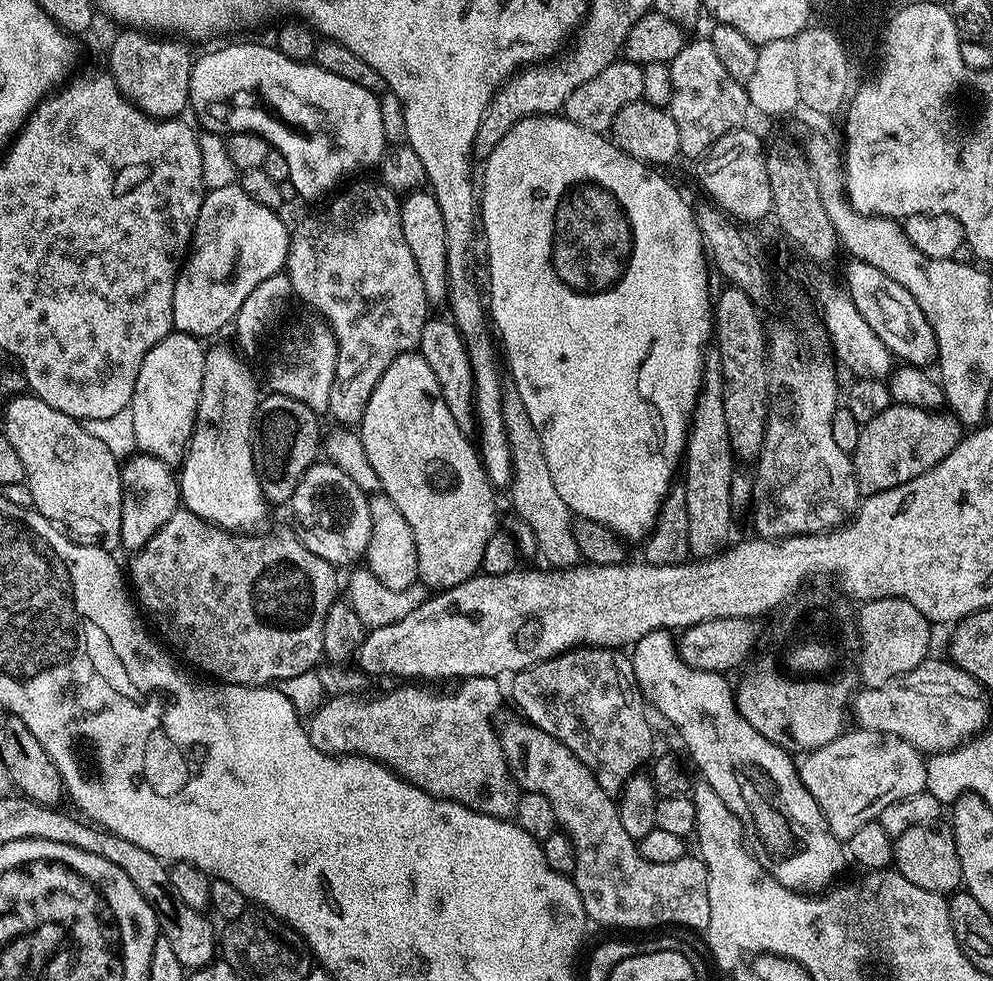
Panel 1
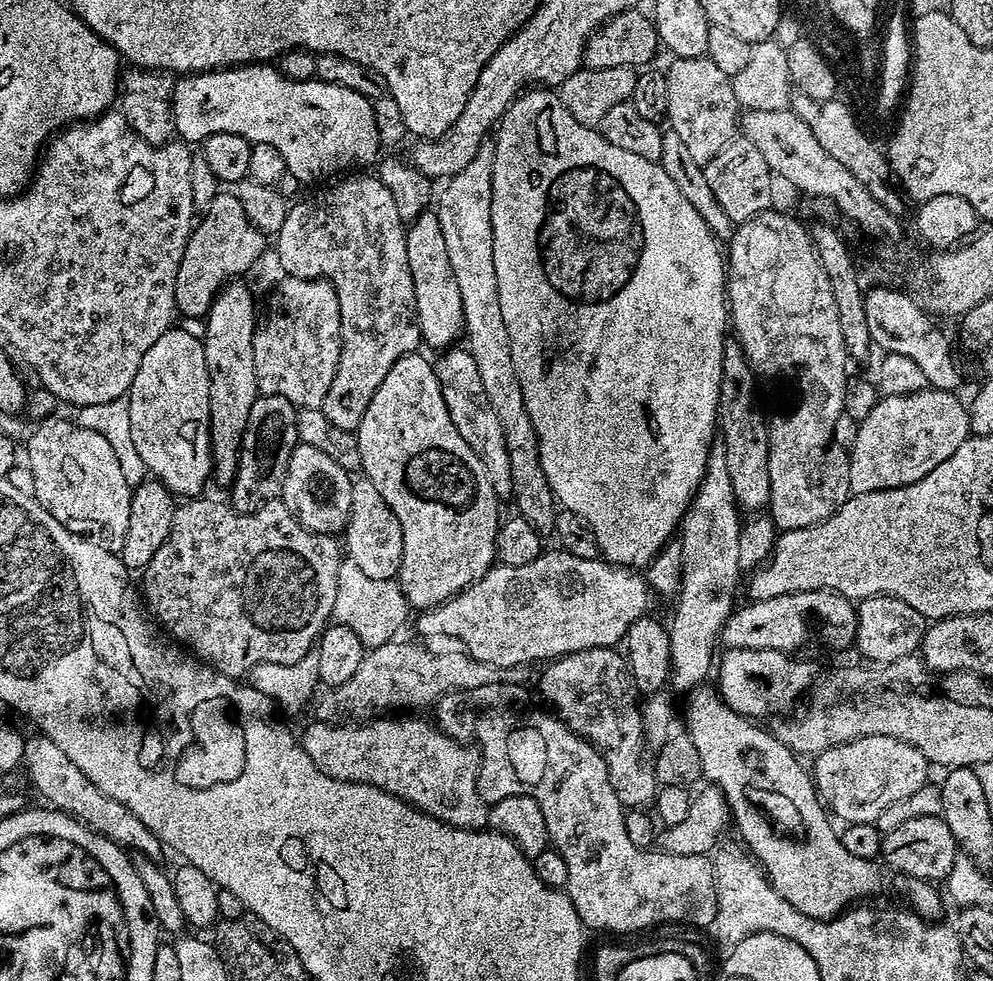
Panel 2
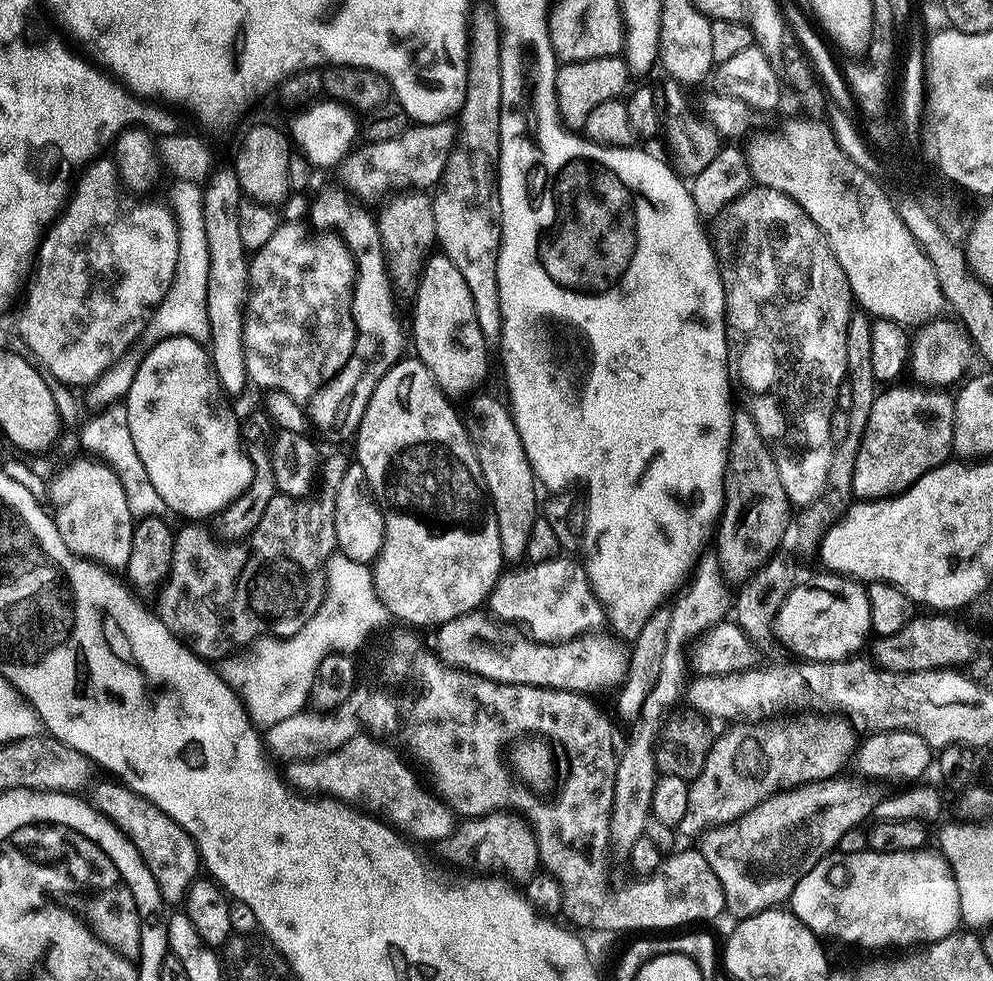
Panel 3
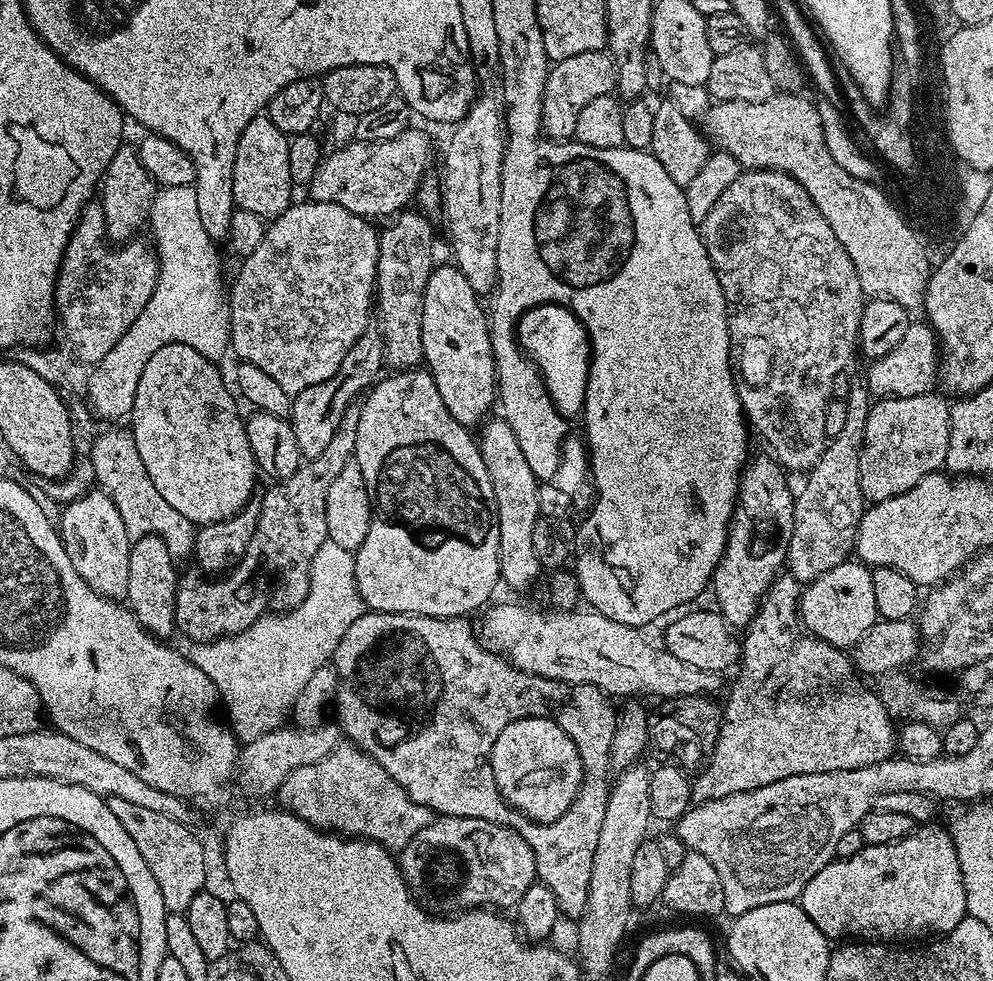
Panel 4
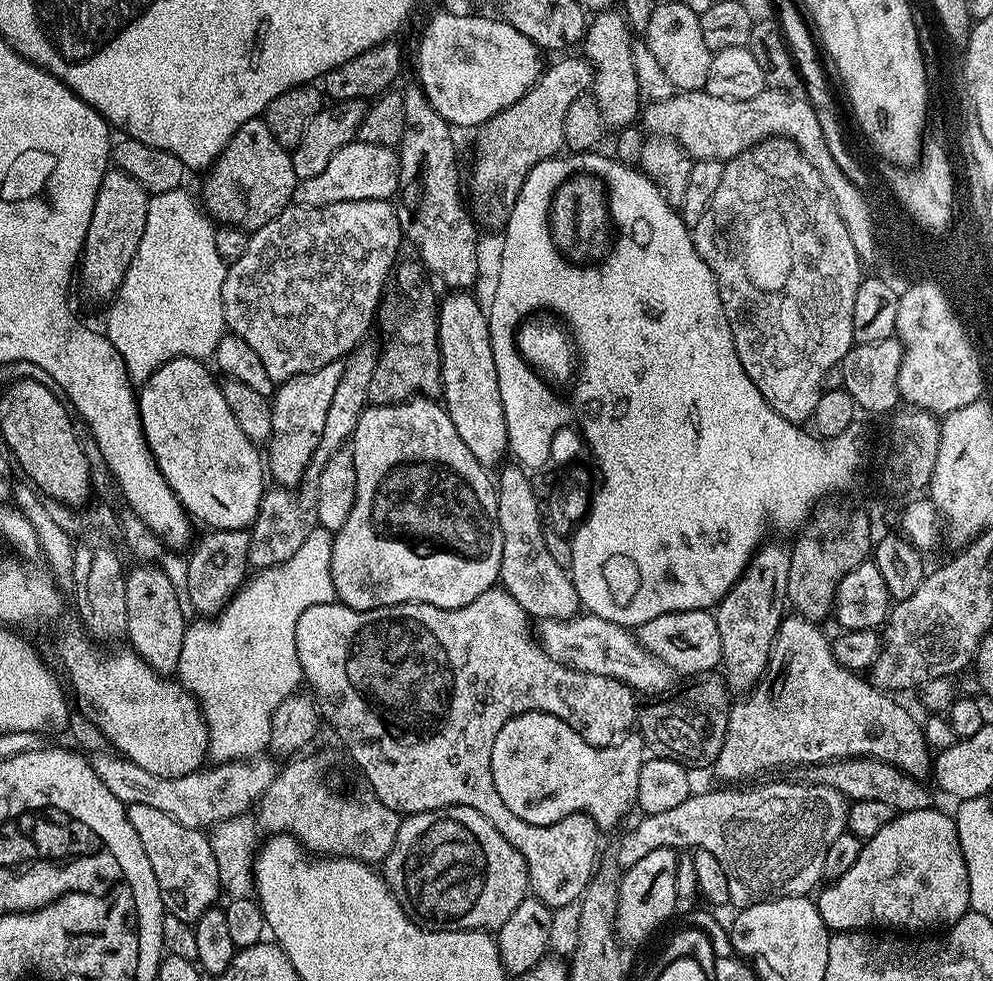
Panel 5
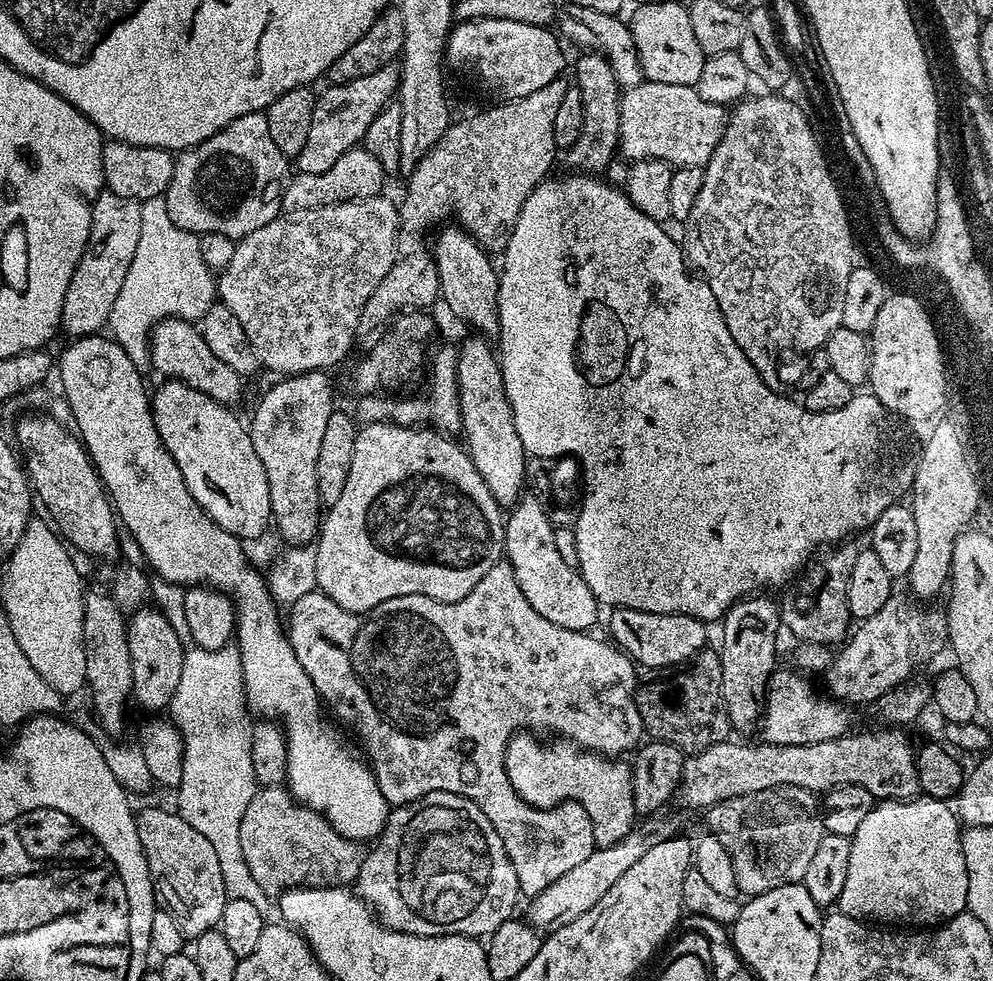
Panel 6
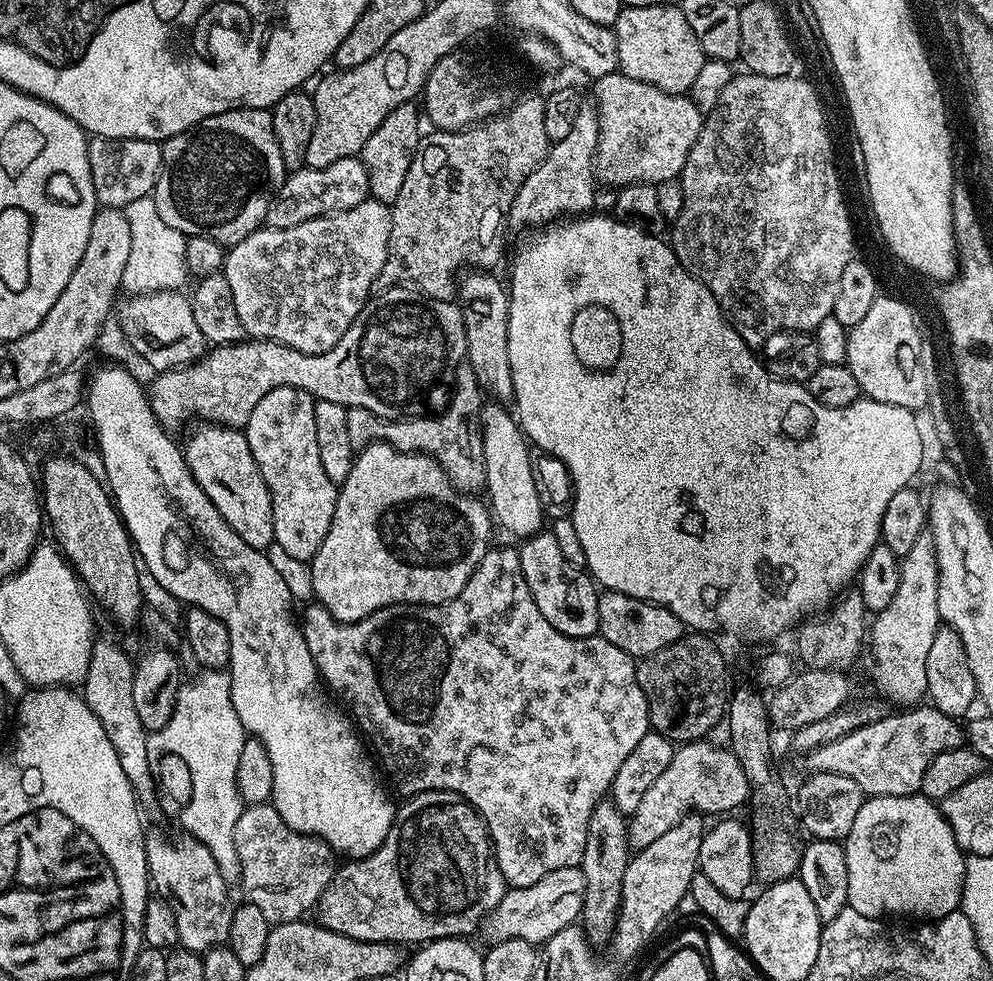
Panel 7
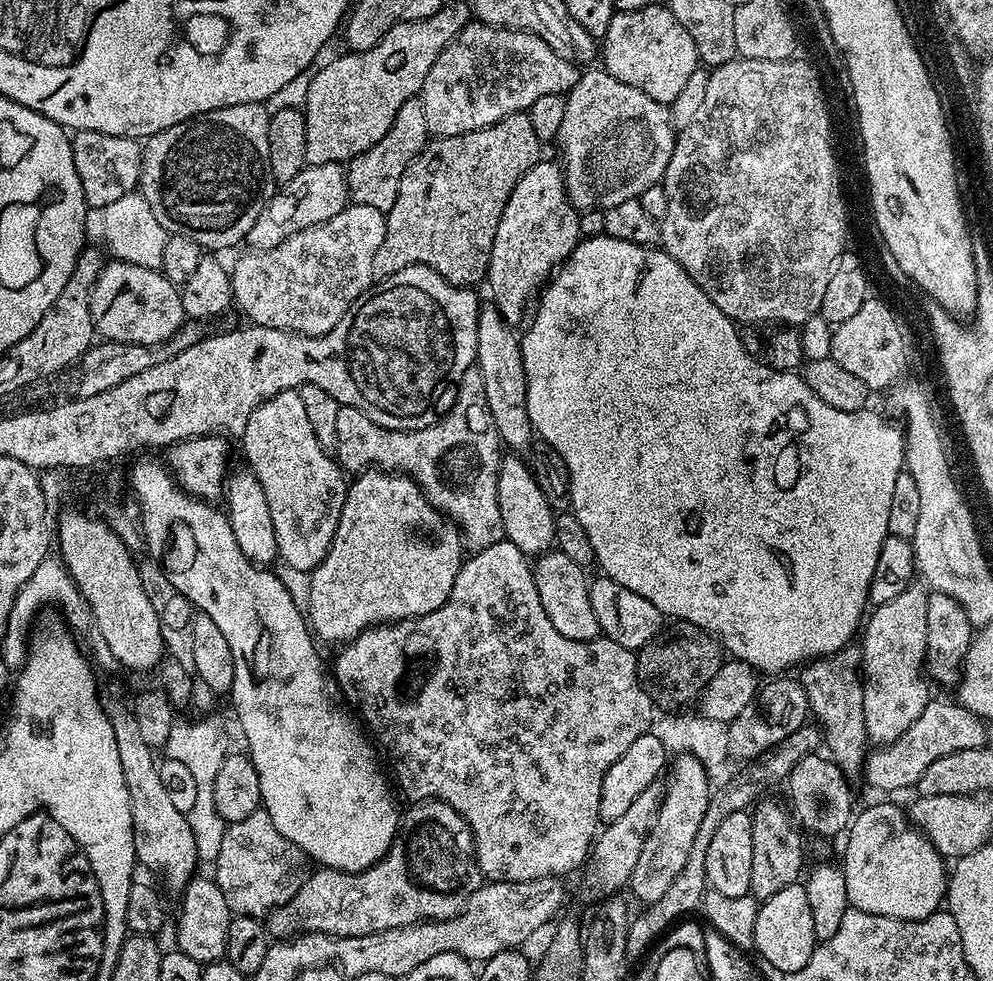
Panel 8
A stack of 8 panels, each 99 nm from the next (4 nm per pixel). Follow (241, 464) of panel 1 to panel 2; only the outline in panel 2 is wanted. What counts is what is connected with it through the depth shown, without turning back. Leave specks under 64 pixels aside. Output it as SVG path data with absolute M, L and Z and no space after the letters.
M229 282L216 293L208 315L204 320L204 353L206 366L210 370L210 430L212 436L212 466L215 479L220 479L224 486L231 485L236 479L236 458L240 454L240 440L246 430L246 418L250 418L250 406L254 406L258 395L256 375L254 374L254 334L258 323L256 304L252 301L252 292L244 282Z

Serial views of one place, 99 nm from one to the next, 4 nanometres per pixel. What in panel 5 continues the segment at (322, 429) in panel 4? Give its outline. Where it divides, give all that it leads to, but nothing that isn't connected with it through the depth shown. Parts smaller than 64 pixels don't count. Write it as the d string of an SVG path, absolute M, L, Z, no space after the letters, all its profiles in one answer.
M343 363L327 364L313 372L298 374L294 378L283 381L275 389L271 397L272 437L266 442L266 468L277 485L296 488L304 479L304 471L318 446L318 438L322 438L322 426L326 426L326 410L330 410L330 402L334 399L334 389L338 387L338 378L342 378Z

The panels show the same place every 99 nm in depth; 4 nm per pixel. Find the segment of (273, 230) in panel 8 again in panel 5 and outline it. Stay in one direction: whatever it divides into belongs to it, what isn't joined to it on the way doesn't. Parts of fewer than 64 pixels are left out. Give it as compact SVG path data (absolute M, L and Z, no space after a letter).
M355 139L332 155L326 170L296 185L295 203L301 208L321 208L334 202L391 201L400 186L400 158L393 149Z

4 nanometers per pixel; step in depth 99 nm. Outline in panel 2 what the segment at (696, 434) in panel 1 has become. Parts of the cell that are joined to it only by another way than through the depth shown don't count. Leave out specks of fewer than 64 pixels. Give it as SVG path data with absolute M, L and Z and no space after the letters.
M713 443L708 450L708 461L704 467L704 477L698 490L692 496L692 504L686 510L683 520L680 521L678 539L682 546L682 562L684 563L684 577L680 583L680 595L675 601L676 613L672 616L672 625L667 625L666 631L670 642L670 684L673 684L683 694L691 693L701 687L708 676L708 671L713 671L714 657L717 655L718 637L722 626L728 620L728 615L734 610L732 595L736 592L736 582L742 575L738 562L738 538L742 512L734 498L734 486L730 486L730 473L726 470L726 454L723 443Z

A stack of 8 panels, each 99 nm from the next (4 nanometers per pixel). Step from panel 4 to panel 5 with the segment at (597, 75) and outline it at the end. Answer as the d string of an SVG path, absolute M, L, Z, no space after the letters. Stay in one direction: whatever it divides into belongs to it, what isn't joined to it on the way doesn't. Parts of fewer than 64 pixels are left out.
M580 54L568 56L557 64L549 63L540 73L536 85L526 95L518 98L514 106L490 118L479 129L480 137L476 140L476 161L472 164L472 192L476 195L477 202L484 207L484 220L490 227L496 230L503 229L508 222L508 216L512 212L526 174L530 174L530 170L534 170L538 162L553 159L559 153L556 151L564 148L562 122L566 118L566 110L570 108L570 102L574 102L574 98L585 95L591 89L592 74L592 65Z

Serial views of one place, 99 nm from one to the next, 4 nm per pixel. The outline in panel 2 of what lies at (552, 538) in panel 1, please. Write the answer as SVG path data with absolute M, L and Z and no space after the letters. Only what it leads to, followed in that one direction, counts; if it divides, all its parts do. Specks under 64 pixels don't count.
M486 142L478 150L478 154L474 154L474 162L469 162L467 166L458 170L458 174L454 174L445 184L444 193L439 193L438 203L435 205L434 211L438 222L442 226L442 238L446 238L446 254L450 254L450 268L454 270L454 278L458 281L458 290L462 293L462 310L464 311L464 336L466 337L466 347L468 352L474 358L474 362L478 365L478 375L482 377L482 386L486 389L486 396L490 398L490 404L494 406L494 412L498 414L498 420L502 422L502 430L506 434L506 450L510 454L510 474L512 475L512 491L514 501L516 500L515 511L519 515L532 524L537 530L551 529L556 523L556 513L558 511L558 501L552 495L552 487L548 485L546 474L542 470L542 462L540 461L540 439L534 430L534 422L530 422L530 414L526 410L526 402L522 394L522 386L518 382L518 374L514 370L514 358L510 354L510 334L506 330L506 322L502 318L502 302L498 302L498 274L494 266L494 226L492 225L492 183L494 182L494 158L496 157L495 143Z

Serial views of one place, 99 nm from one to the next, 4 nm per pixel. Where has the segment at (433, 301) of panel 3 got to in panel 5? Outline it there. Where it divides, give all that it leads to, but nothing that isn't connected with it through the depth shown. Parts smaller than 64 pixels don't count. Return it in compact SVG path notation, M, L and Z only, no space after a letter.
M456 290L439 301L436 313L438 326L438 346L440 347L440 390L442 403L448 409L450 422L454 422L454 430L458 430L458 438L466 442L466 447L482 467L492 470L501 463L504 452L509 451L508 431L506 430L506 414L502 410L502 394L498 390L498 369L494 366L494 350L490 346L490 330L488 329L487 311L468 296L467 291Z

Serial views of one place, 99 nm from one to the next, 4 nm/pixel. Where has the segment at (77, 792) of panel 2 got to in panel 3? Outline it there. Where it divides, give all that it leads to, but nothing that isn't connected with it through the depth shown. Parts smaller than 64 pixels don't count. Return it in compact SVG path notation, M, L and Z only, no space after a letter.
M103 779L92 788L92 807L97 808L107 820L114 822L114 826L118 826L118 830L122 830L122 834L126 834L126 838L134 842L138 854L142 854L142 862L146 862L146 870L154 874L161 901L165 905L179 905L188 893L189 885L197 879L199 872L196 871L201 871L202 868L200 851L196 844L172 818L162 814L158 806L154 806L149 800L115 779Z

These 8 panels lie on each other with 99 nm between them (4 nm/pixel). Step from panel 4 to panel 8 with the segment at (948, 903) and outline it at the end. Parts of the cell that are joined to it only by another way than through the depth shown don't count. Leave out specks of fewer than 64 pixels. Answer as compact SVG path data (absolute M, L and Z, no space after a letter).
M872 804L869 808L864 808L855 813L854 819L847 829L846 837L848 836L848 845L844 848L844 860L842 859L842 867L844 870L844 877L846 878L846 894L848 895L848 903L853 908L862 910L866 914L878 914L886 918L898 918L899 920L924 920L930 914L941 911L942 905L945 903L948 895L948 877L950 875L949 869L946 867L945 857L941 856L935 846L923 836L910 823L909 817L896 804Z

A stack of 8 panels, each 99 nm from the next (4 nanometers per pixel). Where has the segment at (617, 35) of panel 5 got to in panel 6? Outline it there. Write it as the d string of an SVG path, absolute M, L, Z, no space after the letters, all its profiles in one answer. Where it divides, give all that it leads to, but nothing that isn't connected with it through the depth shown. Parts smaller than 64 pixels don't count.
M585 51L576 60L576 80L574 87L582 94L584 121L578 140L566 150L569 169L584 174L600 174L617 155L620 142L620 94L621 86L616 81L614 70L607 56L598 52Z

